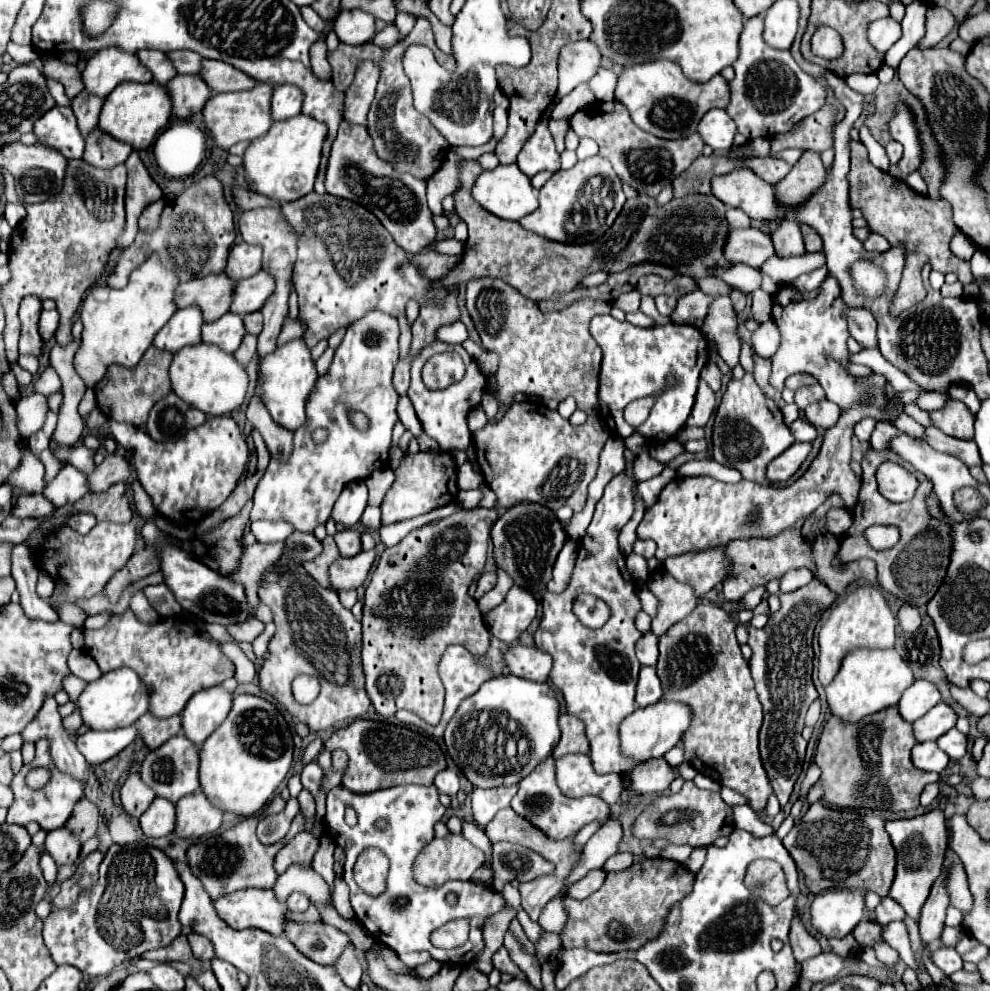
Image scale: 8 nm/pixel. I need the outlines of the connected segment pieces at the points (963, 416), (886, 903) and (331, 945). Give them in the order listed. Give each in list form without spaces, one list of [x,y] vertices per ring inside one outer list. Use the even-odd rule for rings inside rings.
[[[950,398],[940,410],[930,412],[930,416],[944,434],[960,440],[974,438],[974,416],[962,402]]]
[[[886,896],[886,898],[876,906],[874,916],[876,916],[876,922],[884,926],[884,924],[890,924],[890,922],[894,922],[894,920],[902,920],[904,910],[898,906],[898,902],[894,902],[892,898]]]
[[[288,924],[284,936],[316,964],[334,966],[346,944],[350,942],[344,932],[328,924]]]

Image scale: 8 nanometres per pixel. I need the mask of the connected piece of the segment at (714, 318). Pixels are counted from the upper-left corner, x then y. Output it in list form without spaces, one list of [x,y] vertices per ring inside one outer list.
[[[718,298],[714,300],[714,304],[710,306],[706,324],[702,326],[702,332],[708,340],[716,342],[720,356],[724,358],[724,362],[734,368],[738,364],[738,356],[740,356],[740,336],[738,336],[738,322],[734,316],[734,308],[730,298]]]

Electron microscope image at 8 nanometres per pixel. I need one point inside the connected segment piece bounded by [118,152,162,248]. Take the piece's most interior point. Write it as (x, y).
(141, 190)

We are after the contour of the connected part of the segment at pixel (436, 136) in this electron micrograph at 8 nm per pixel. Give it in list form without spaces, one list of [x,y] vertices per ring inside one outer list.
[[[422,16],[416,20],[416,26],[412,28],[412,32],[390,50],[374,48],[372,42],[366,42],[366,44],[360,44],[360,46],[338,44],[336,50],[326,52],[326,58],[328,58],[330,66],[332,66],[332,84],[340,92],[344,92],[350,86],[350,82],[354,80],[354,72],[356,72],[356,66],[358,66],[360,60],[374,60],[374,62],[378,62],[382,66],[380,80],[378,80],[378,86],[376,86],[376,98],[374,98],[370,114],[368,114],[368,134],[374,140],[374,150],[382,160],[390,162],[398,172],[408,172],[408,174],[428,182],[434,176],[434,172],[442,166],[450,146],[440,136],[440,132],[426,120],[426,116],[416,112],[414,106],[412,106],[410,80],[404,76],[404,68],[402,68],[402,52],[410,44],[424,44],[424,46],[432,48],[438,64],[442,64],[446,70],[454,68],[454,58],[450,54],[444,54],[436,46],[432,26]]]

